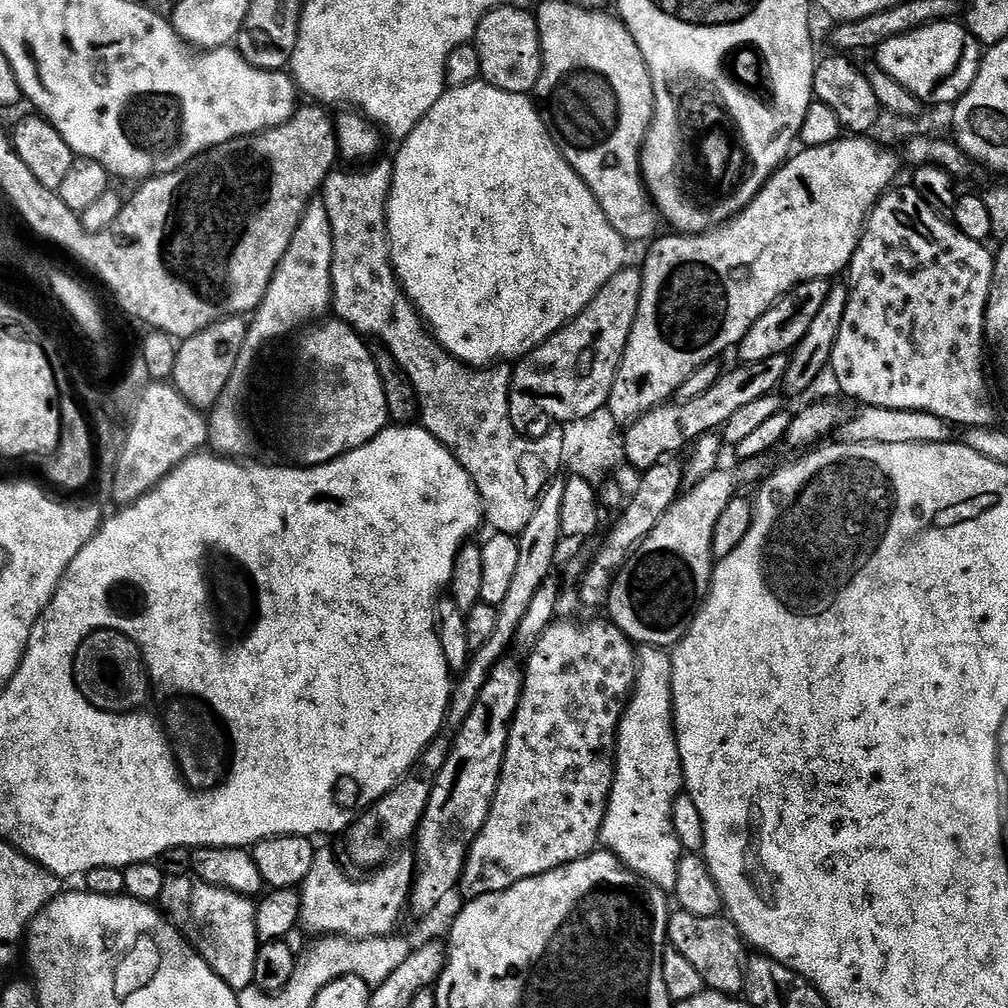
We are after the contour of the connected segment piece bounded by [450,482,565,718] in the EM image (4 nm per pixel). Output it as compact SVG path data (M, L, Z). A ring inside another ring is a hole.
M558 482L549 483L544 489L544 498L540 501L538 510L534 518L530 518L530 526L522 530L519 534L520 549L518 550L518 574L514 578L514 586L510 586L506 598L496 608L496 629L491 638L485 642L475 653L474 659L469 663L463 673L464 681L455 685L450 701L450 712L454 717L463 718L472 711L476 704L476 699L480 696L480 691L484 688L488 676L492 669L505 659L504 651L508 647L512 648L516 631L522 618L526 617L527 608L533 601L535 594L540 588L549 583L548 575L552 572L552 567L556 564L556 555L560 552L560 542L565 539L562 530L562 502L564 494L564 484Z

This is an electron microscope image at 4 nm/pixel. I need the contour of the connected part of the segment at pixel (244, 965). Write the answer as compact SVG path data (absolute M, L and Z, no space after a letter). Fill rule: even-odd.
M169 875L165 879L164 889L158 901L159 907L184 935L184 939L196 949L197 954L212 967L214 974L222 978L222 982L226 982L237 994L249 991L254 985L256 956L260 953L262 943L260 937L256 935L257 905L251 904L244 897L247 895L239 891L218 884L207 884L205 880L188 876Z

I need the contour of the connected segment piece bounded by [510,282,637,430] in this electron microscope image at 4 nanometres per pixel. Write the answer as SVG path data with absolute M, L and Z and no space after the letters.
M620 283L606 285L571 324L535 353L536 365L517 374L520 393L510 403L516 428L527 430L539 416L556 424L584 422L607 405L636 316L637 293L633 285Z

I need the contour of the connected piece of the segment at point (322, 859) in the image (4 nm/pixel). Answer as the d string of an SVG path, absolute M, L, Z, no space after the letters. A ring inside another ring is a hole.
M317 851L310 874L306 874L302 885L299 927L313 932L316 938L346 936L350 940L379 940L384 936L392 936L400 924L400 915L409 907L414 879L414 860L411 855L394 860L385 863L372 874L377 876L369 880L351 880L336 865L330 853Z

